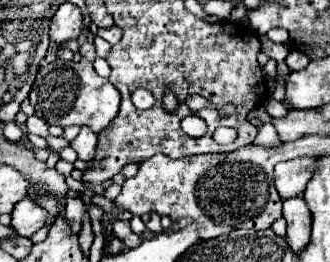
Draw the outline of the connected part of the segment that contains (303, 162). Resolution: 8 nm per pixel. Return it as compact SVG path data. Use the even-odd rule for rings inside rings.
M297 157L275 165L275 187L283 199L297 197L305 191L313 175L313 157Z

